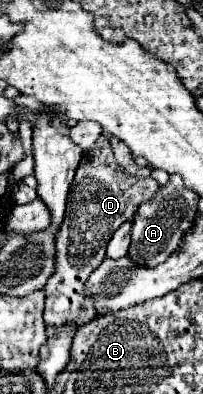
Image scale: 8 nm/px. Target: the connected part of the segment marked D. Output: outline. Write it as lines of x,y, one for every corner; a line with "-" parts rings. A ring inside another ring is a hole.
100,136
96,146
84,152
68,192
64,222
56,232
56,274
44,286
44,322
48,326
48,336
56,334
56,330
66,322
82,326
96,316
94,300
86,292
88,276
92,274
92,270
96,270
96,266
102,264
108,238
112,238
112,234
134,216
136,206
140,206
140,202
146,202
146,198
152,198
158,188
158,182
150,176
136,178
124,174
114,158
106,136

